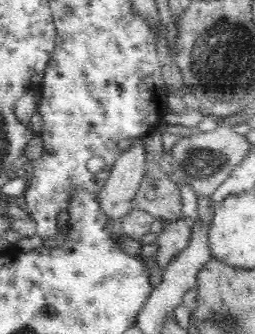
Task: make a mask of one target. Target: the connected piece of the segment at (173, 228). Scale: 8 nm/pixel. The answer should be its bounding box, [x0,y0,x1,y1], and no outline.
[153,219,192,269]

